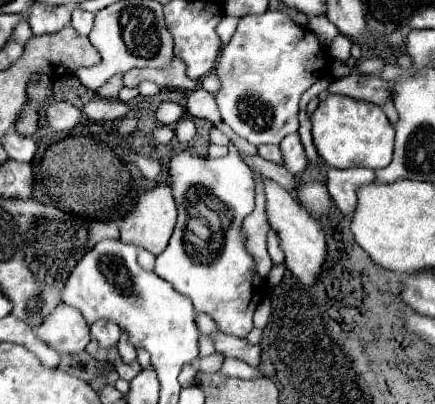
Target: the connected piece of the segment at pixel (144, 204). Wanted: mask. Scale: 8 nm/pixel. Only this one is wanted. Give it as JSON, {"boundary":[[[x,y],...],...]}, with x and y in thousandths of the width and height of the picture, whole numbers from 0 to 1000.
{"boundary":[[[356,458],[356,463],[338,468],[333,478],[324,478],[315,488],[315,502],[306,507],[306,517],[297,527],[287,527],[278,562],[274,562],[278,597],[306,601],[324,616],[338,616],[352,631],[366,631],[384,611],[384,597],[389,597],[398,562],[402,562],[402,542],[407,542],[407,517],[402,517],[402,498],[393,488],[393,463],[389,458]]]}

